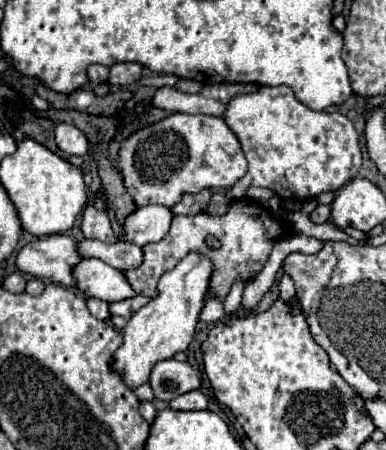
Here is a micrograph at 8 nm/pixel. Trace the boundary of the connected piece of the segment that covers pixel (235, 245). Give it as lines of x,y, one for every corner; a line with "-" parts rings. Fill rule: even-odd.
237,199
229,203
229,211
225,215
209,215
209,213
199,213
199,215
175,215
171,221
171,229
169,233
157,241
157,243
147,243
143,247
143,263
135,269
127,269
125,279
131,283
131,287
139,293
139,295
147,295
147,297
157,297
157,281
159,277
173,269
173,265
177,265
187,253
195,251
201,255
207,255
211,259
213,265
213,273
211,273
211,281
209,281
209,289
207,289
207,299
215,297
215,299
225,299
233,281
241,279
241,281
249,281
253,275
257,275
263,265
269,259
269,253
273,249
273,245
279,239
285,239
291,233
291,225
287,221
279,221
271,209
267,209
265,205
261,205
255,199
-
207,235
215,235
221,241
219,249
209,249
207,245
203,245
203,239

